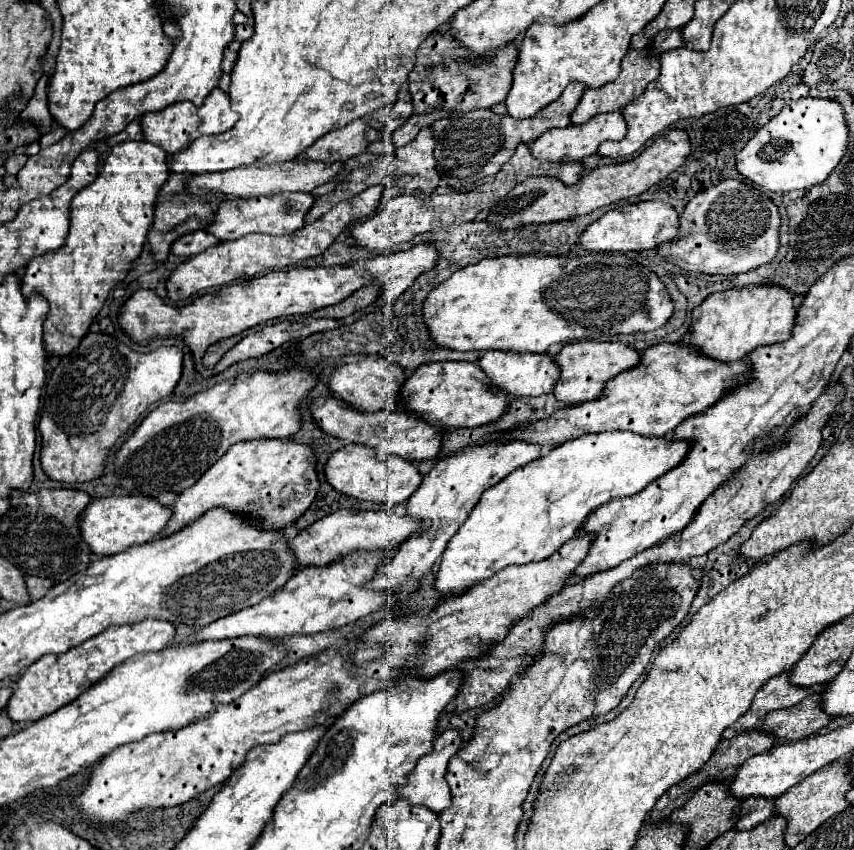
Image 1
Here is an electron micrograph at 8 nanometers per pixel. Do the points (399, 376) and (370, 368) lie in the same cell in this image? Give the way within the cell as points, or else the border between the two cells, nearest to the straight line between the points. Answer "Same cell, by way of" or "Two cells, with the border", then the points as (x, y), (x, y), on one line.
Same cell, by way of (385, 374)

